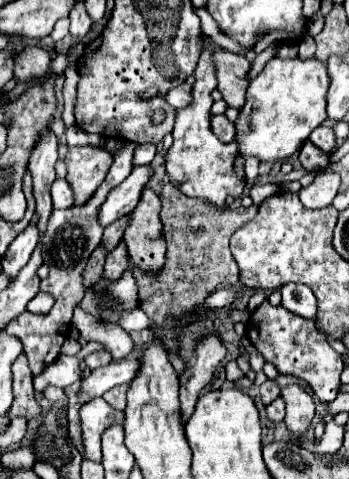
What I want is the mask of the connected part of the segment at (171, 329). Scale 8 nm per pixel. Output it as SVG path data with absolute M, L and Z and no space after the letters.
M166 184L162 194L162 238L166 242L166 264L156 274L148 274L134 268L140 308L152 320L150 330L166 346L168 354L176 356L180 352L180 334L198 316L216 316L218 310L198 308L204 300L218 288L238 282L238 266L230 254L230 236L252 220L258 206L250 208L216 208L210 202L188 198L172 184Z

